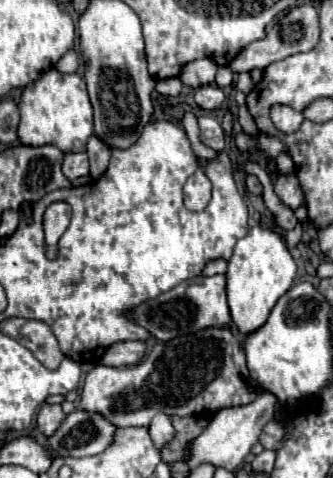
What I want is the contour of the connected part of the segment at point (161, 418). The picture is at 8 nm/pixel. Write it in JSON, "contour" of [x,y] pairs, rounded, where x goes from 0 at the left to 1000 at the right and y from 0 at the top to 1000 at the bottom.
{"contour":[[[468,868],[444,897],[450,897],[450,914],[477,944],[529,910],[529,897],[523,897],[511,872],[498,872],[498,868]]]}

